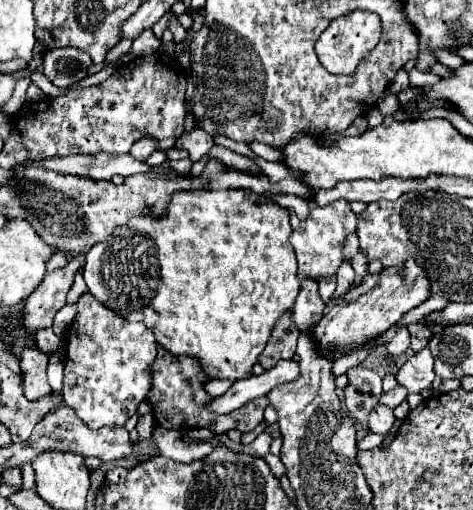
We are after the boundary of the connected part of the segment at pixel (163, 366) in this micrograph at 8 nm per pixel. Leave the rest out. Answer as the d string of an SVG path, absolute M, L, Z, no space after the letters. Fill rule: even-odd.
M162 347L158 349L158 359L154 367L154 387L152 387L152 401L154 401L154 409L152 415L156 419L156 423L164 429L188 429L188 427L208 427L214 433L226 433L230 429L238 429L242 433L252 431L264 415L264 409L268 407L268 399L260 397L256 401L250 401L248 405L244 405L244 409L232 411L228 415L214 415L208 413L204 409L204 405L208 403L210 395L206 395L206 391L202 389L206 383L204 373L200 373L200 365L196 365L196 361L192 361L192 357L176 357L168 351L164 351ZM170 391L170 399L160 397L160 393L168 393Z

